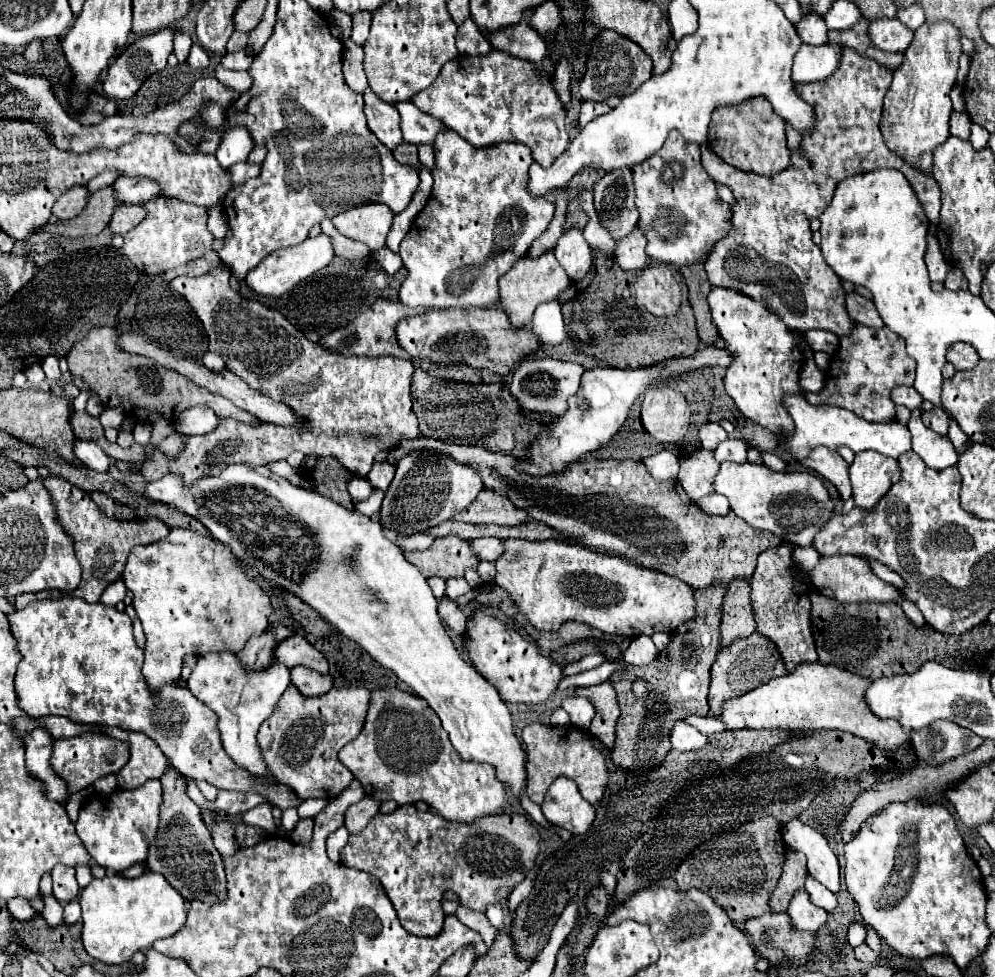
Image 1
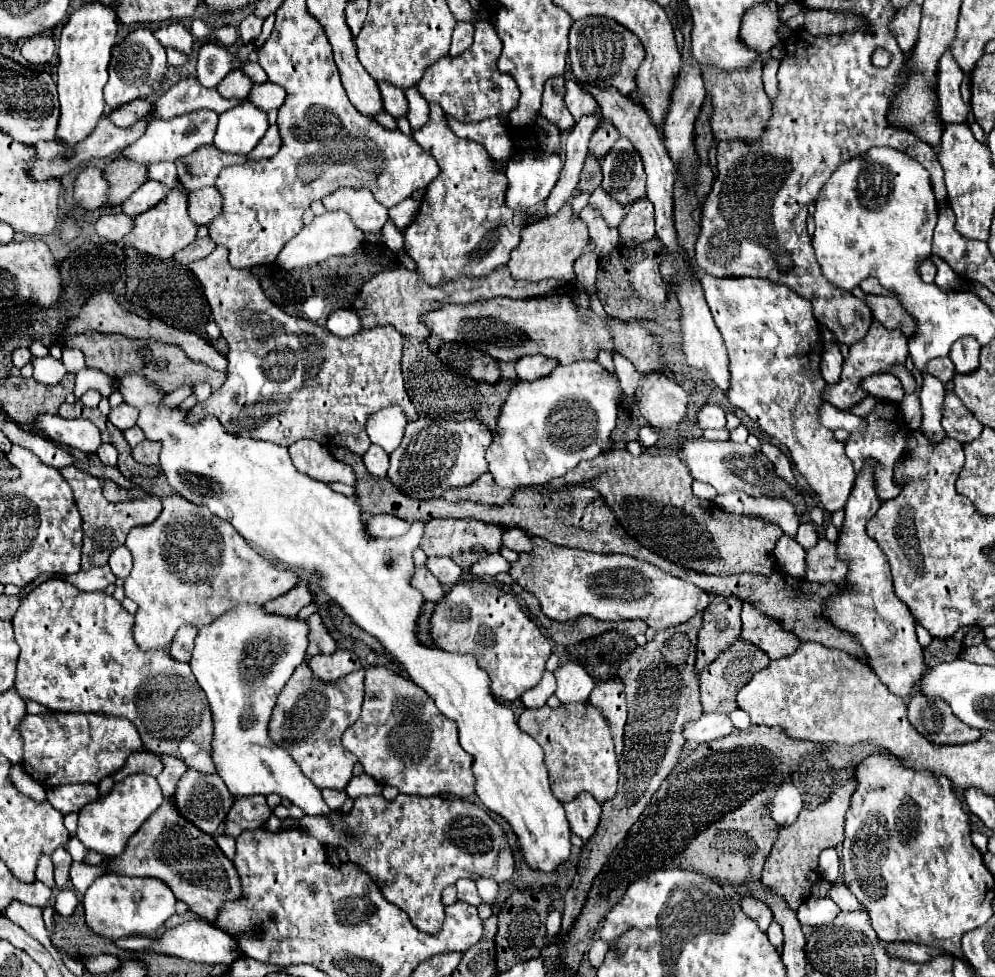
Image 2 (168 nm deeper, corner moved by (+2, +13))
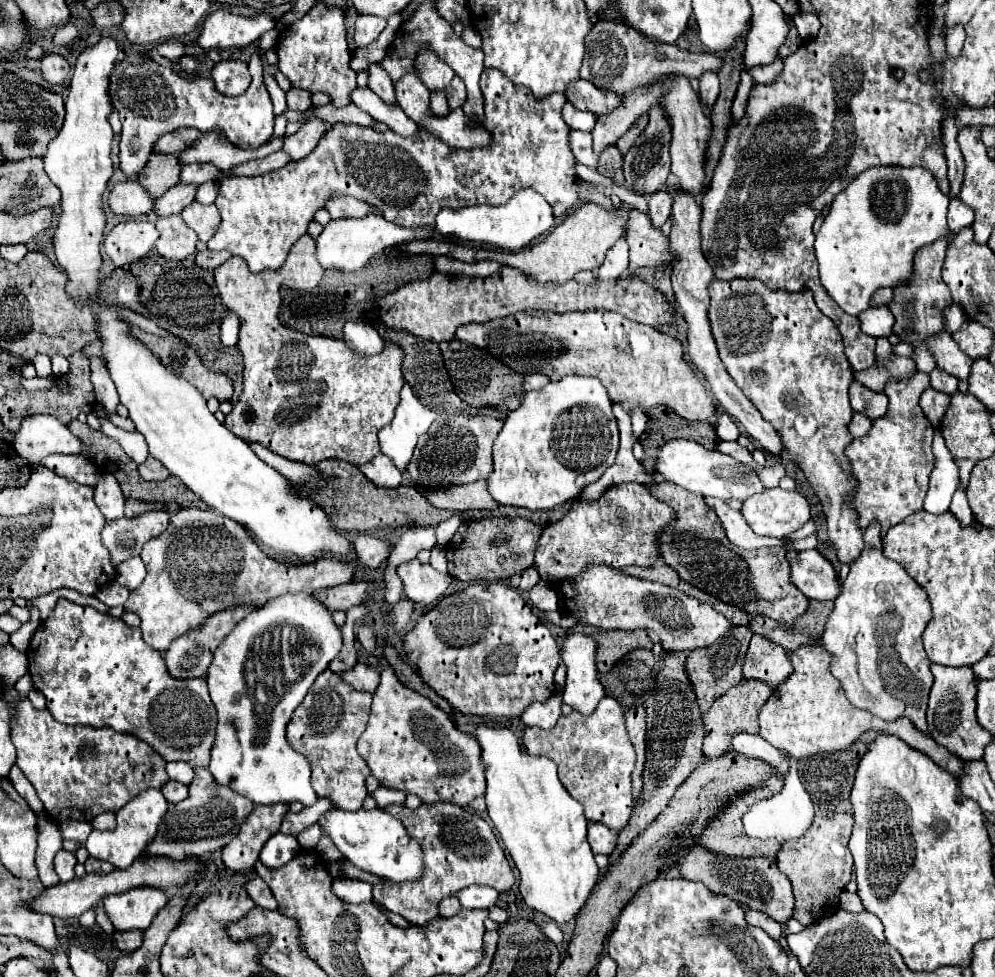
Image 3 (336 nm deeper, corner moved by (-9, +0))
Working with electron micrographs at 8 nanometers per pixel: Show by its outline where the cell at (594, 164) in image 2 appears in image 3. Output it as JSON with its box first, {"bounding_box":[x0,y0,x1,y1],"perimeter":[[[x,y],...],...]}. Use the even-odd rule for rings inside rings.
{"bounding_box":[598,146,624,182],"perimeter":[[[612,146],[612,148],[608,148],[606,152],[600,154],[598,172],[610,176],[614,182],[622,182],[624,180],[624,176],[622,176],[622,154],[618,152],[616,146]]]}

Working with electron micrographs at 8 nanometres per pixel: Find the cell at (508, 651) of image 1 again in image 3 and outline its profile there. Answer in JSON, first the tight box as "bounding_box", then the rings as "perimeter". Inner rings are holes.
{"bounding_box":[404,582,560,716],"perimeter":[[[502,582],[472,584],[466,590],[442,598],[404,636],[404,650],[416,664],[422,680],[462,714],[472,716],[520,716],[532,702],[548,700],[554,690],[554,672],[560,664],[560,648],[526,600]]]}

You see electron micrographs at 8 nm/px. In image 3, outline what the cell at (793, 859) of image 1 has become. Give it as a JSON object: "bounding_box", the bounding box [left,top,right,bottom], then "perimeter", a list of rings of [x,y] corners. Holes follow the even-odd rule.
{"bounding_box":[776,812,854,926],"perimeter":[[[840,812],[824,818],[820,816],[814,818],[814,824],[808,830],[808,834],[804,834],[804,838],[782,844],[776,856],[776,864],[780,866],[780,872],[784,872],[792,882],[792,890],[796,896],[794,918],[800,924],[810,926],[820,918],[834,914],[840,908],[836,906],[836,902],[840,900],[844,886],[850,882],[850,872],[852,872],[852,854],[848,850],[852,826],[854,826],[854,816],[850,812]]]}

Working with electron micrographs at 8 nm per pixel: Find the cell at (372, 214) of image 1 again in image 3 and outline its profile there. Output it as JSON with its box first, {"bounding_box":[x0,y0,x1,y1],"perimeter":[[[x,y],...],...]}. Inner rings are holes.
{"bounding_box":[324,196,374,218],"perimeter":[[[344,196],[344,198],[332,198],[326,202],[324,206],[332,218],[364,218],[370,212],[374,212],[374,208],[362,200],[356,200],[352,196]]]}

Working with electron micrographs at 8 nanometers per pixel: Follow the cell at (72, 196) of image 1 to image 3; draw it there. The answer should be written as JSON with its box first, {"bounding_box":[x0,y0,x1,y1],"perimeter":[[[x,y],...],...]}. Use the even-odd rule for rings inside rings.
{"bounding_box":[108,180,154,220],"perimeter":[[[130,180],[124,184],[116,184],[110,190],[108,206],[114,214],[118,214],[122,218],[142,220],[152,212],[154,198],[148,196],[148,192],[142,190],[142,186],[136,180]]]}

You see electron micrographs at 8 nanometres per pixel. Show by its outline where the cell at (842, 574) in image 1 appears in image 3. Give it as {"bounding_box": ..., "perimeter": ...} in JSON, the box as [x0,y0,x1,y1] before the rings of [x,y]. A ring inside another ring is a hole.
{"bounding_box":[792,550,842,600],"perimeter":[[[818,550],[800,552],[798,560],[792,562],[792,582],[798,586],[798,590],[806,598],[814,598],[814,600],[834,600],[840,594],[840,588],[842,588],[836,566],[828,558],[824,558]]]}

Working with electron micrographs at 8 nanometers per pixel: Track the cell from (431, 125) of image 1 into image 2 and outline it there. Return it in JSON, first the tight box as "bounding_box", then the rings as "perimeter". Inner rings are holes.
{"bounding_box":[377,81,407,117],"perimeter":[[[387,81],[377,83],[381,89],[381,101],[385,105],[385,111],[393,117],[405,117],[407,115],[407,101],[403,95],[403,89],[397,89],[395,85],[389,85]]]}

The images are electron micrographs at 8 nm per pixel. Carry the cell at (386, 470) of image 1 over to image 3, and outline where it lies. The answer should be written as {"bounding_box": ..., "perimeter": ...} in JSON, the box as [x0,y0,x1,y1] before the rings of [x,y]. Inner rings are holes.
{"bounding_box":[360,454,404,488],"perimeter":[[[378,454],[370,462],[362,464],[360,470],[366,474],[366,478],[370,478],[380,488],[396,488],[398,484],[402,484],[402,478],[404,478],[402,472],[384,454]]]}

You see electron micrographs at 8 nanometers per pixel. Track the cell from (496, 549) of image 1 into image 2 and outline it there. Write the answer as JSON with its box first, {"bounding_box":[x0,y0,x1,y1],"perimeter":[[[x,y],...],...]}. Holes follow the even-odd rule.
{"bounding_box":[503,527,533,553],"perimeter":[[[511,527],[511,529],[507,529],[503,533],[503,545],[513,549],[513,551],[517,551],[517,553],[533,549],[531,539],[533,539],[533,535],[527,533],[525,529],[519,529],[519,527]]]}

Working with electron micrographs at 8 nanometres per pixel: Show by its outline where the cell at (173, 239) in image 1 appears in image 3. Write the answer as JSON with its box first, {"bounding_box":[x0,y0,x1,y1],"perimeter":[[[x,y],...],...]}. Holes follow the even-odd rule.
{"bounding_box":[156,216,198,260],"perimeter":[[[182,216],[158,218],[156,230],[160,232],[160,238],[156,242],[156,250],[162,258],[184,260],[184,258],[190,258],[196,254],[198,234],[184,224]]]}

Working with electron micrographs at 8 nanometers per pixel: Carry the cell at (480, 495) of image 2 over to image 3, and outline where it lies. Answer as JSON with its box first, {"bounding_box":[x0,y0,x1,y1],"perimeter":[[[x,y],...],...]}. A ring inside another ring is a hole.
{"bounding_box":[426,482,500,510],"perimeter":[[[474,482],[468,486],[452,486],[440,492],[428,492],[426,498],[444,510],[482,510],[500,506],[488,492],[486,482]]]}

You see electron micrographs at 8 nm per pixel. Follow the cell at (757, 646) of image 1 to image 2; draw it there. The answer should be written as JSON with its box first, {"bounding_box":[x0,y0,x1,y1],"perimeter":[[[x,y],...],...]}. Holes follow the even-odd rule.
{"bounding_box":[701,639,771,713],"perimeter":[[[739,639],[737,643],[733,643],[733,647],[729,647],[727,651],[723,651],[711,665],[707,665],[701,671],[701,703],[703,703],[703,713],[731,713],[735,709],[739,709],[735,695],[739,693],[741,687],[745,687],[751,677],[765,669],[771,663],[771,659],[757,649],[753,643]]]}

